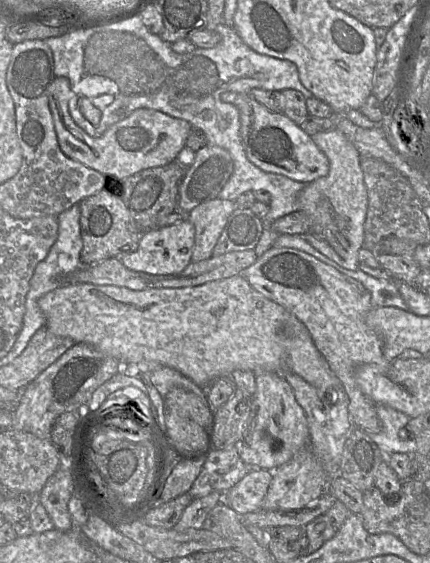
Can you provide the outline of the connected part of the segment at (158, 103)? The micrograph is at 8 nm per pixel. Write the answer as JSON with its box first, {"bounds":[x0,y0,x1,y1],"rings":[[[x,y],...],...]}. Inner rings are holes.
{"bounds":[44,16,314,258],"rings":[[[141,16],[107,24],[87,30],[69,31],[58,37],[44,41],[53,52],[55,77],[66,77],[71,84],[69,113],[74,122],[89,136],[98,138],[113,124],[129,116],[137,109],[151,109],[171,117],[183,119],[195,129],[200,129],[206,136],[207,145],[215,145],[227,150],[234,163],[234,171],[218,194],[219,199],[235,201],[247,191],[265,190],[271,195],[269,211],[262,218],[263,231],[254,249],[257,258],[273,247],[280,234],[273,231],[271,225],[278,218],[298,210],[297,196],[305,184],[294,181],[284,175],[268,173],[251,163],[245,153],[240,137],[240,116],[238,109],[221,100],[224,92],[248,93],[251,89],[281,92],[286,89],[297,90],[308,99],[314,97],[300,82],[296,65],[284,59],[259,54],[247,46],[234,28],[220,23],[215,31],[220,35],[220,42],[213,48],[195,50],[178,54],[171,49],[171,44],[160,35],[150,33],[142,22]]]}

